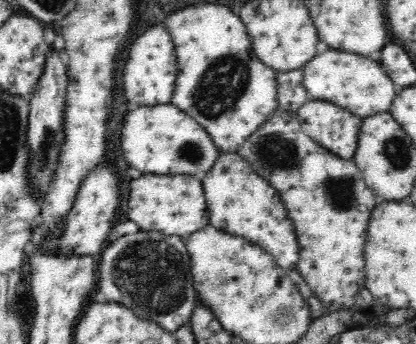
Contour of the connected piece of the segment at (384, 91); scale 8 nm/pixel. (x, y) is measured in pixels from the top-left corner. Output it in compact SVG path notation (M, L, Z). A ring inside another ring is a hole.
M329 48L305 64L303 74L303 85L311 99L331 101L362 119L388 112L398 93L396 84L377 58L356 52Z

